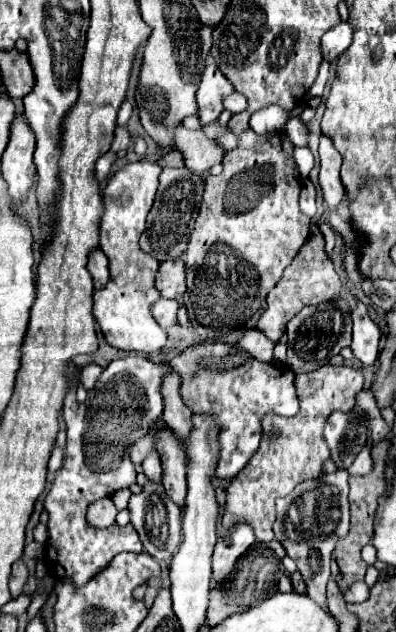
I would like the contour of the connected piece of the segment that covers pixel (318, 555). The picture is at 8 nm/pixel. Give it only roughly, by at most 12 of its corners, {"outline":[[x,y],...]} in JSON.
{"outline":[[347,472],[275,502],[275,540],[325,612],[335,542],[349,530]]}

